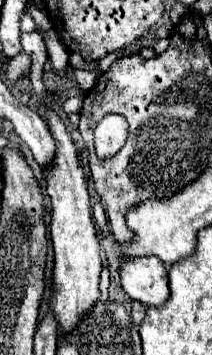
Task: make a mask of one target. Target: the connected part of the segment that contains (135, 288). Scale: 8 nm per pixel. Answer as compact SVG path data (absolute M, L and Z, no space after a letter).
M156 256L122 260L120 278L124 292L144 306L160 308L170 296L168 270Z

